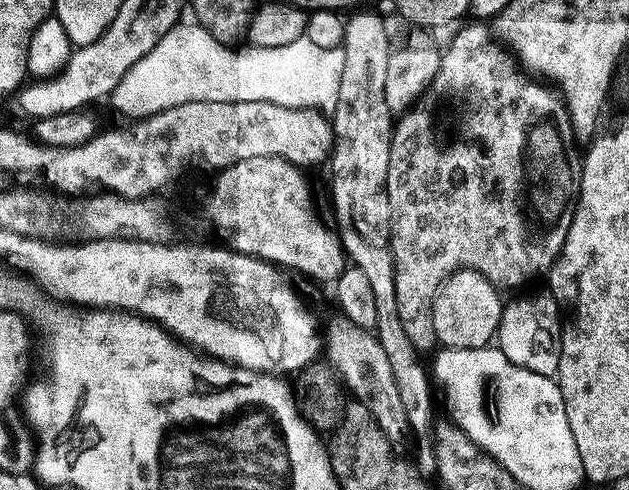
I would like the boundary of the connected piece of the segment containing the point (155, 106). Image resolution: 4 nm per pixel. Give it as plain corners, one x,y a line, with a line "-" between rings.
180,22
126,72
110,104
129,119
197,101
268,102
285,109
319,110
327,115
334,112
345,67
342,48
319,47
306,35
283,47
245,47
237,51
214,39
202,25

